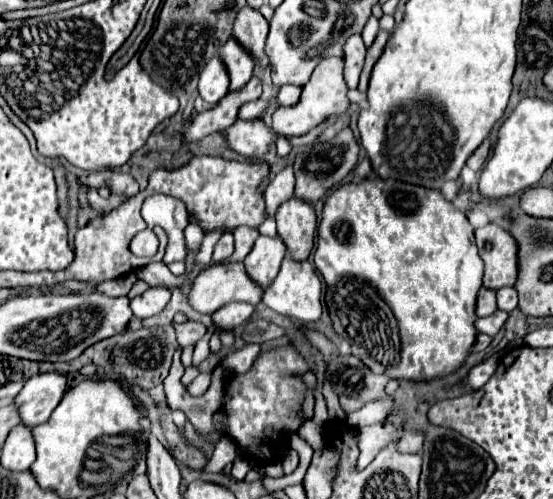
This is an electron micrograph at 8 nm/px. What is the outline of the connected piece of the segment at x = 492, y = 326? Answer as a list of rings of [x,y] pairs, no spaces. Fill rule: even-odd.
[[[497,310],[497,312],[493,312],[493,314],[491,314],[491,316],[487,316],[487,318],[479,318],[479,320],[475,322],[475,326],[477,326],[477,330],[479,330],[479,332],[489,334],[489,336],[495,336],[495,334],[505,326],[507,318],[509,318],[509,314],[507,314],[507,312]]]

